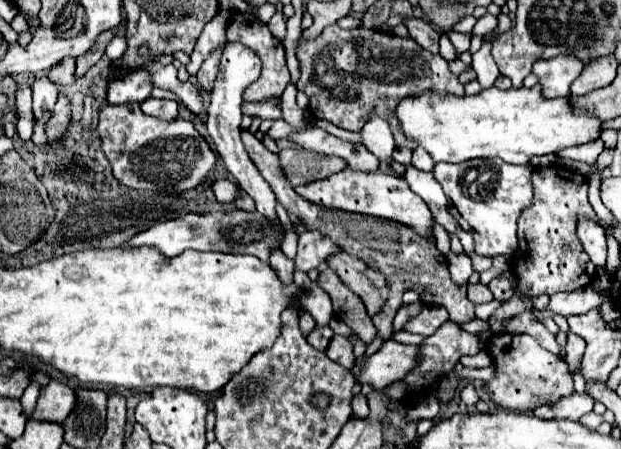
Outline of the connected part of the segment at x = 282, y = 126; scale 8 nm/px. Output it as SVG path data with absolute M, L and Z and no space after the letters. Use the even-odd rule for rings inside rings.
M278 119L274 122L272 127L267 131L267 134L277 141L278 139L287 137L292 132L292 127L283 119Z

